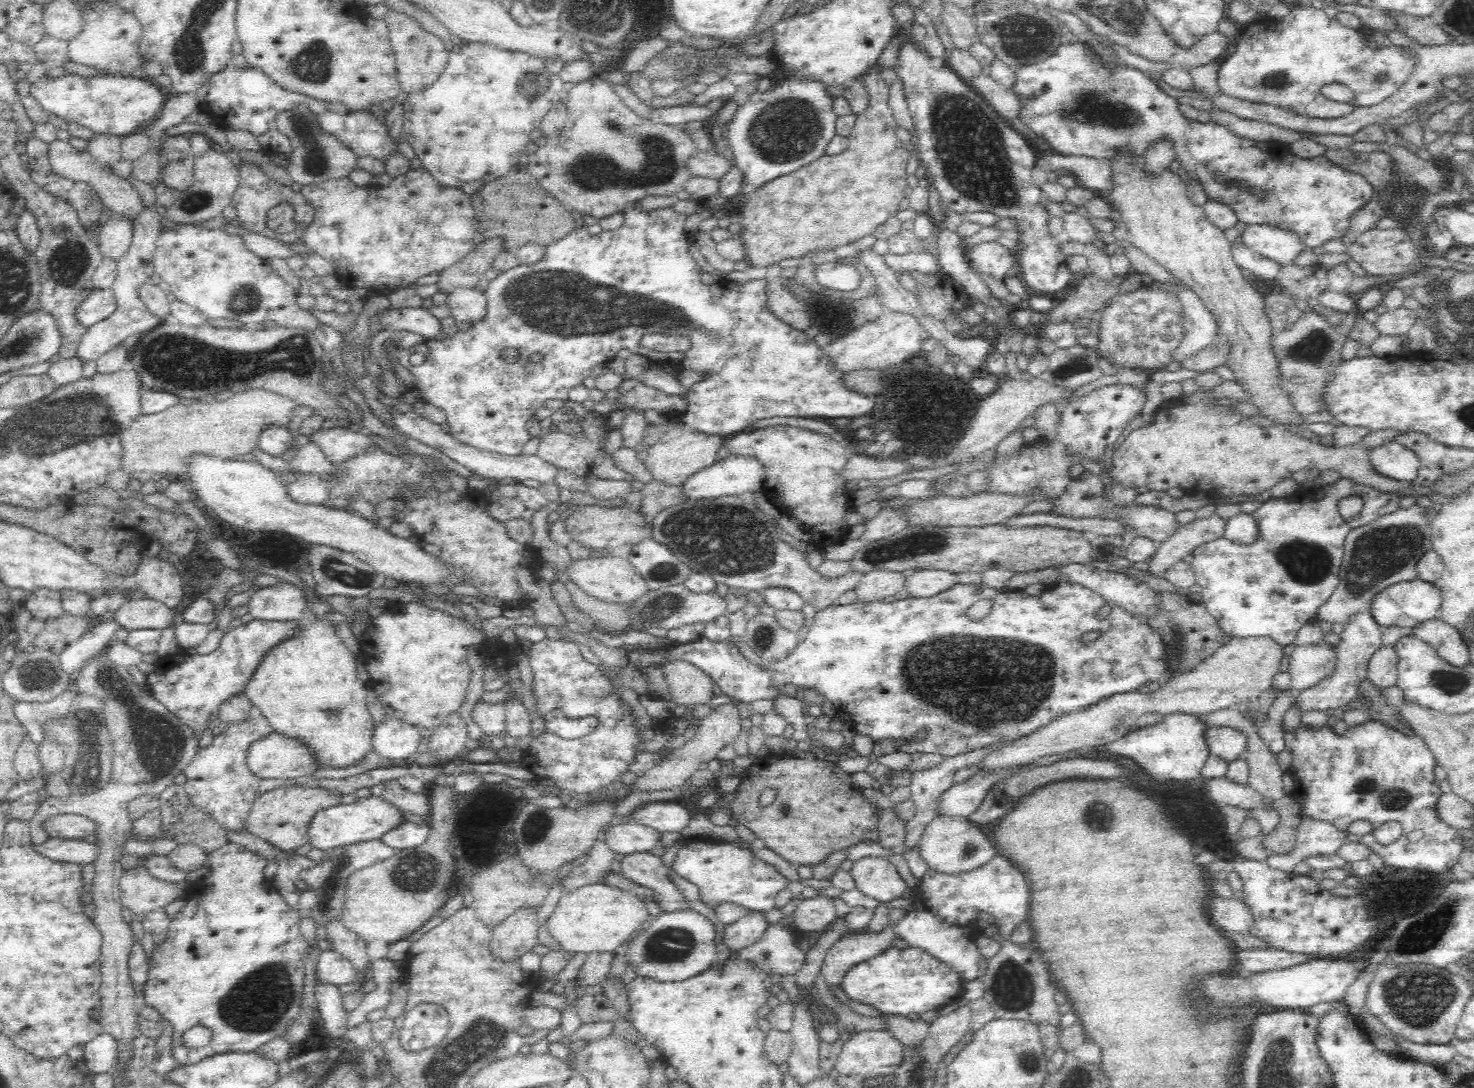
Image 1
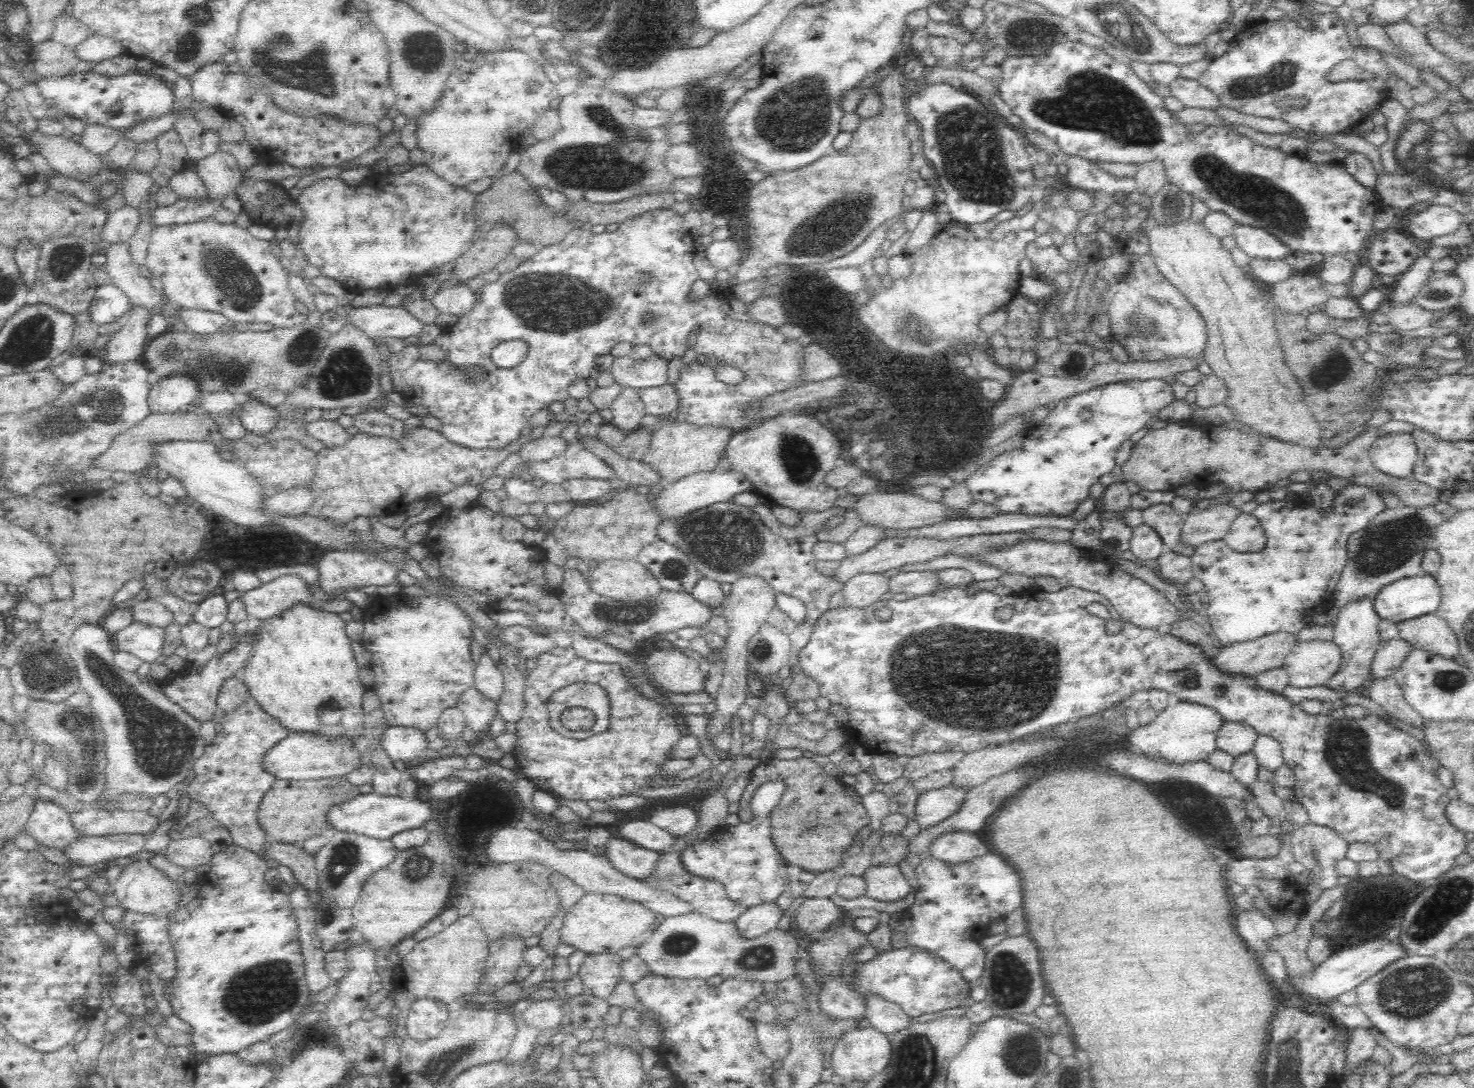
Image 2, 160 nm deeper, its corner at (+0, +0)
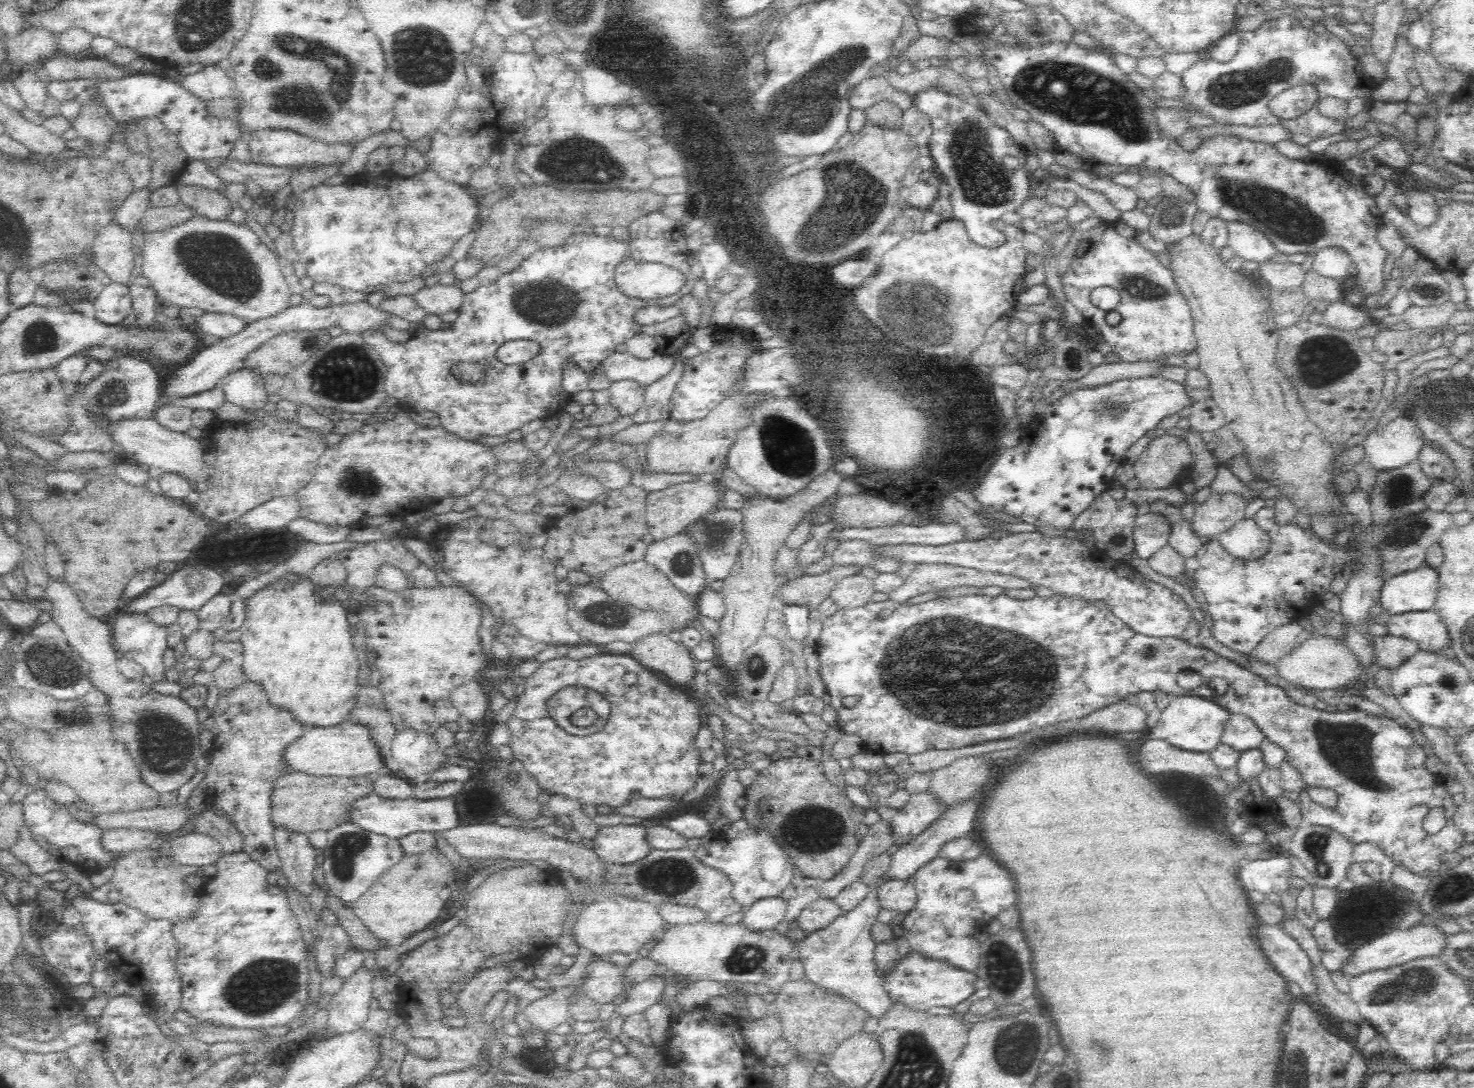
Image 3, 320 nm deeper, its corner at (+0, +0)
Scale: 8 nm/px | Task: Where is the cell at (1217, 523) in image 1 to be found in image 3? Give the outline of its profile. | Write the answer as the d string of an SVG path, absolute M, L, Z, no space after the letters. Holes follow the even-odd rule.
M1211 491L1206 501L1195 506L1191 527L1195 534L1216 538L1244 519L1247 503L1240 493Z

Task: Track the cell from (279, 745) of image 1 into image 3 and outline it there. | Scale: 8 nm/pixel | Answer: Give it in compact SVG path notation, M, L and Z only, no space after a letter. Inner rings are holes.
M350 720L328 728L307 728L300 740L286 748L286 763L290 771L324 777L360 777L379 773L386 768L386 761L372 740L371 728Z

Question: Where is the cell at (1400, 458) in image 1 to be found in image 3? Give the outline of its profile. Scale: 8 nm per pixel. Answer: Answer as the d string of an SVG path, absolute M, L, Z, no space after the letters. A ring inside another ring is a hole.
M1409 414L1377 424L1363 440L1365 458L1376 470L1400 468L1419 458L1425 445L1418 420Z

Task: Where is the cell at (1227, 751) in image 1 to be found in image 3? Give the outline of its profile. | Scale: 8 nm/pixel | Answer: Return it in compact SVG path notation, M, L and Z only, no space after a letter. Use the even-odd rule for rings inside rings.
M1236 713L1229 716L1221 743L1226 744L1240 753L1258 749L1266 739L1258 725L1243 714Z

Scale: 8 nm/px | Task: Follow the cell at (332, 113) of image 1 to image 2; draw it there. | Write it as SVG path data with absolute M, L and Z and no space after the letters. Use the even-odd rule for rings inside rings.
M223 61L203 66L191 77L194 101L223 108L228 117L236 118L244 127L245 139L252 144L260 162L288 163L296 168L326 168L343 165L378 146L380 131L366 125L346 125L332 117L302 120L274 105L264 93L250 87L241 73L232 74Z

